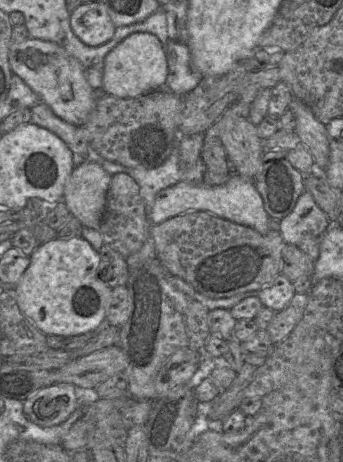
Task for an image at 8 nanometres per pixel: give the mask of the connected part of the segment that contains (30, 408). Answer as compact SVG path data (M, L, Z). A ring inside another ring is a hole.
M70 384L44 387L23 401L25 417L42 427L62 424L78 408L75 386Z

